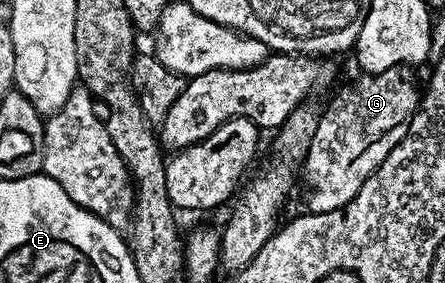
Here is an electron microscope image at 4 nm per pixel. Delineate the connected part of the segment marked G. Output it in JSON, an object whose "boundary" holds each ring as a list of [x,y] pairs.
{"boundary":[[[393,66],[379,74],[363,73],[362,78],[348,83],[330,103],[325,103],[304,163],[304,178],[306,174],[310,185],[309,213],[332,212],[348,205],[364,180],[404,140],[420,101],[420,86],[414,83],[414,74],[405,66]]]}

